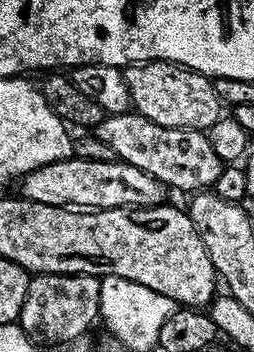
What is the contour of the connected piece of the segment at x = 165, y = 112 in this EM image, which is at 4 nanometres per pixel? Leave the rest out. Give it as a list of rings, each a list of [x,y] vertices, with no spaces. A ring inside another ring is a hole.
[[[148,60],[145,64],[132,64],[125,69],[128,82],[128,94],[133,111],[138,112],[144,118],[156,122],[160,126],[176,126],[177,128],[196,128],[205,130],[223,115],[224,105],[218,99],[214,89],[214,80],[202,72],[194,72],[183,64],[173,64],[167,60]]]

